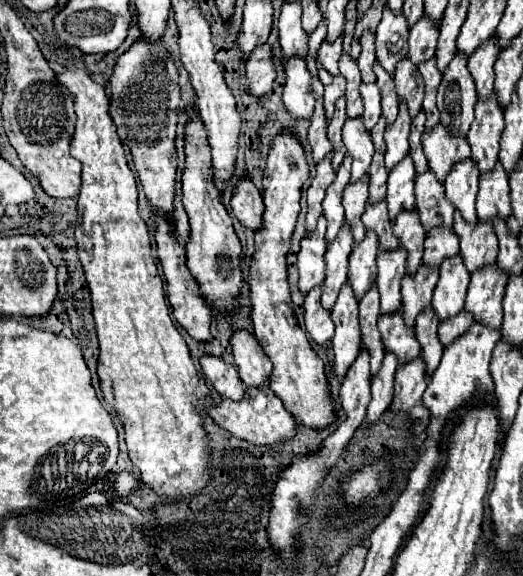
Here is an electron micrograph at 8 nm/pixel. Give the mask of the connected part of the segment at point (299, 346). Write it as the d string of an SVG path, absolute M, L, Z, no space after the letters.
M281 130L281 134L277 134L271 142L263 174L265 216L263 216L263 228L255 232L255 254L251 258L251 268L249 268L251 302L253 302L251 318L253 318L255 338L273 364L269 388L277 394L277 398L281 398L285 408L299 420L299 424L313 430L323 430L337 420L335 402L331 398L329 382L325 376L325 364L315 354L305 332L297 324L287 284L287 262L285 262L297 214L301 210L299 208L301 186L305 184L307 178L309 178L309 166L299 136L295 136L291 130Z

